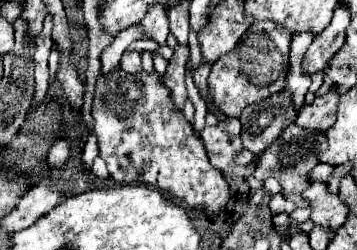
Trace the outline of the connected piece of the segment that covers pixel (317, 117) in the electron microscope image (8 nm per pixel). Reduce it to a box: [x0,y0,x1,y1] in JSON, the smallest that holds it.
[296,93,338,131]

